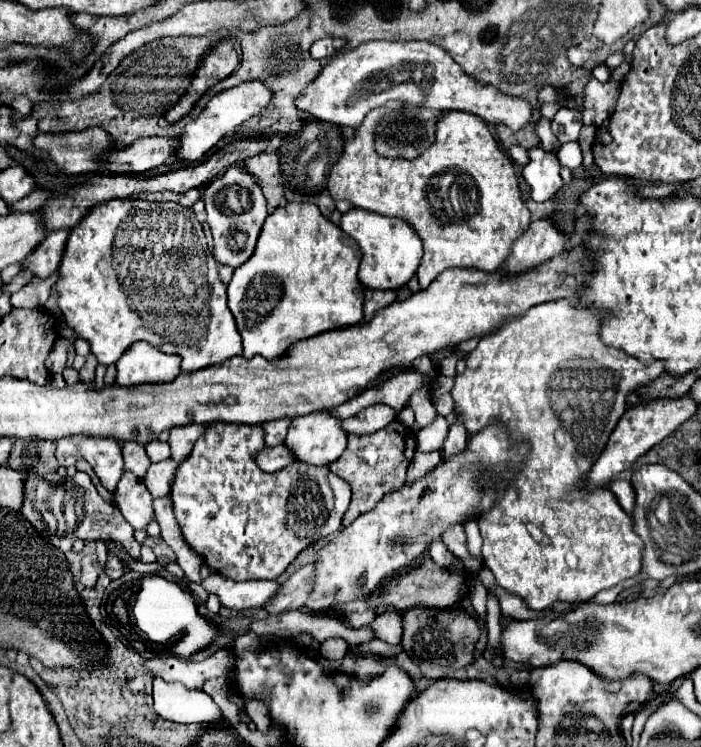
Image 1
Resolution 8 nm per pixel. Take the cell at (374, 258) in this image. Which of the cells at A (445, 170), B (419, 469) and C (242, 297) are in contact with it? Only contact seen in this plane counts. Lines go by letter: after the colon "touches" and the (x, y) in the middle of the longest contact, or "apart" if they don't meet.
A: touches (405, 222)
B: apart
C: touches (358, 270)

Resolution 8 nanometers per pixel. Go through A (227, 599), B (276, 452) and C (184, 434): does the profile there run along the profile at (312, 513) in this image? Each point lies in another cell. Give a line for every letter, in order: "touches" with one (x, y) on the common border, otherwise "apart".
A: touches (241, 580)
B: touches (267, 471)
C: touches (194, 444)

